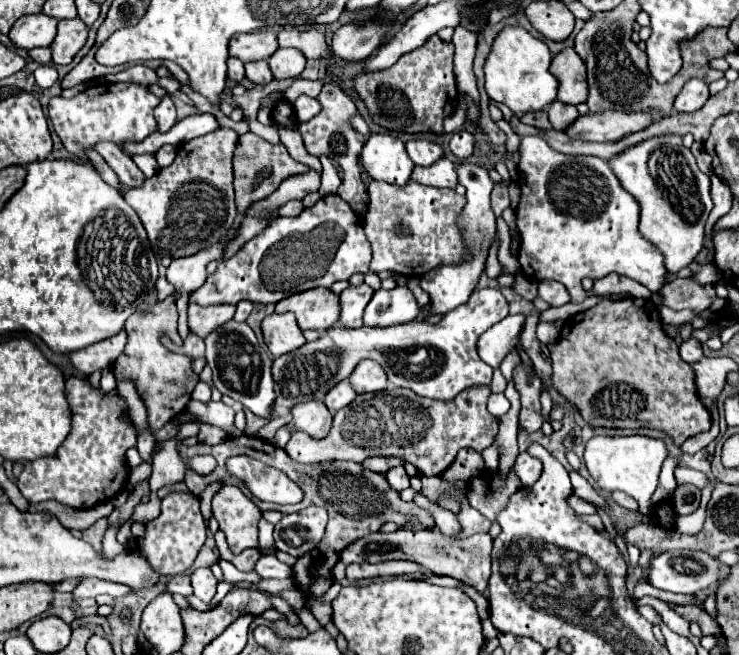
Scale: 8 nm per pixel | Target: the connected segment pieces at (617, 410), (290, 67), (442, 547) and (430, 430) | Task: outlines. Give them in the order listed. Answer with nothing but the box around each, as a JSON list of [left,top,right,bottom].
[[550,298,710,446],[268,48,306,78],[340,530,492,592],[284,386,498,476]]

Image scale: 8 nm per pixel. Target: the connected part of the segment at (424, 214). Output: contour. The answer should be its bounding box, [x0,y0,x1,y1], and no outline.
[362,180,472,278]

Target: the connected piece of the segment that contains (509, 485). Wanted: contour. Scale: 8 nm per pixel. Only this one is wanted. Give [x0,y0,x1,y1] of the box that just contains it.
[468,472,520,522]

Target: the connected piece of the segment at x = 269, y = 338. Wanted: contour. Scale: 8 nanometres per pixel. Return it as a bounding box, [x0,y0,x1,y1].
[262,314,306,356]

